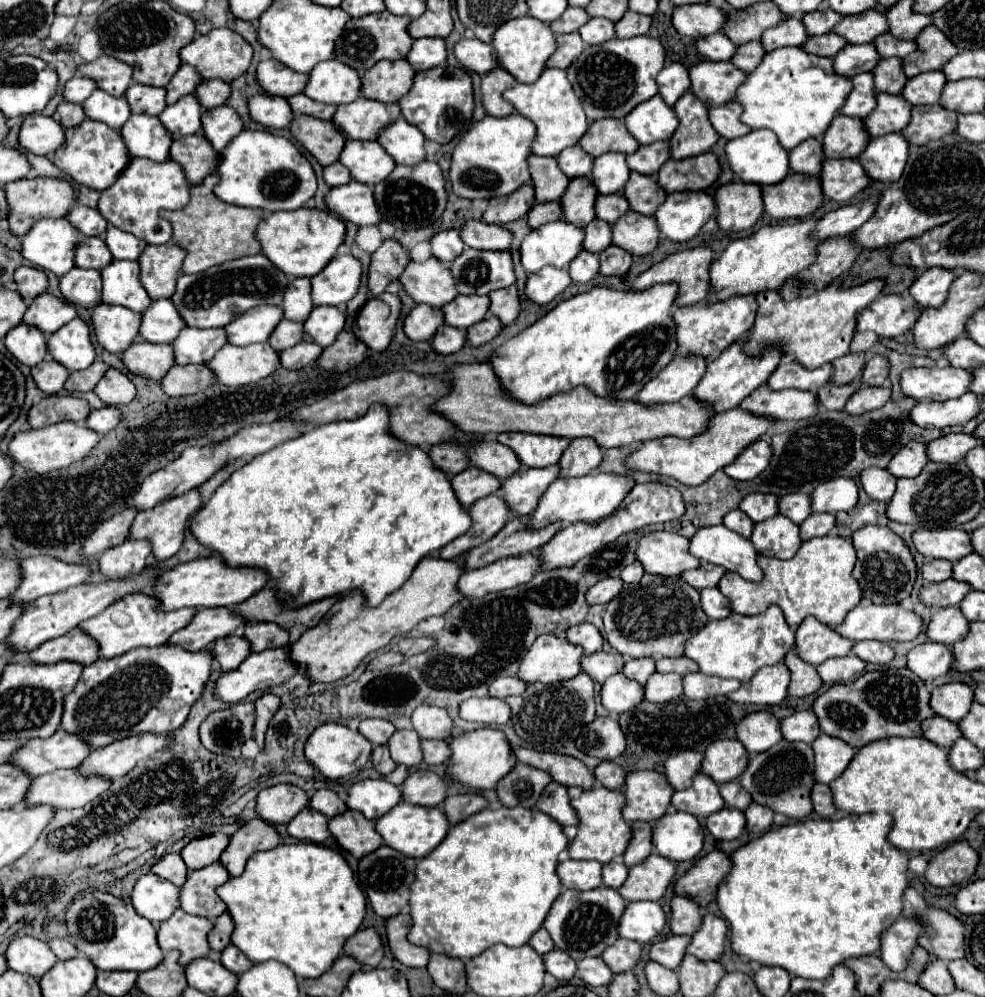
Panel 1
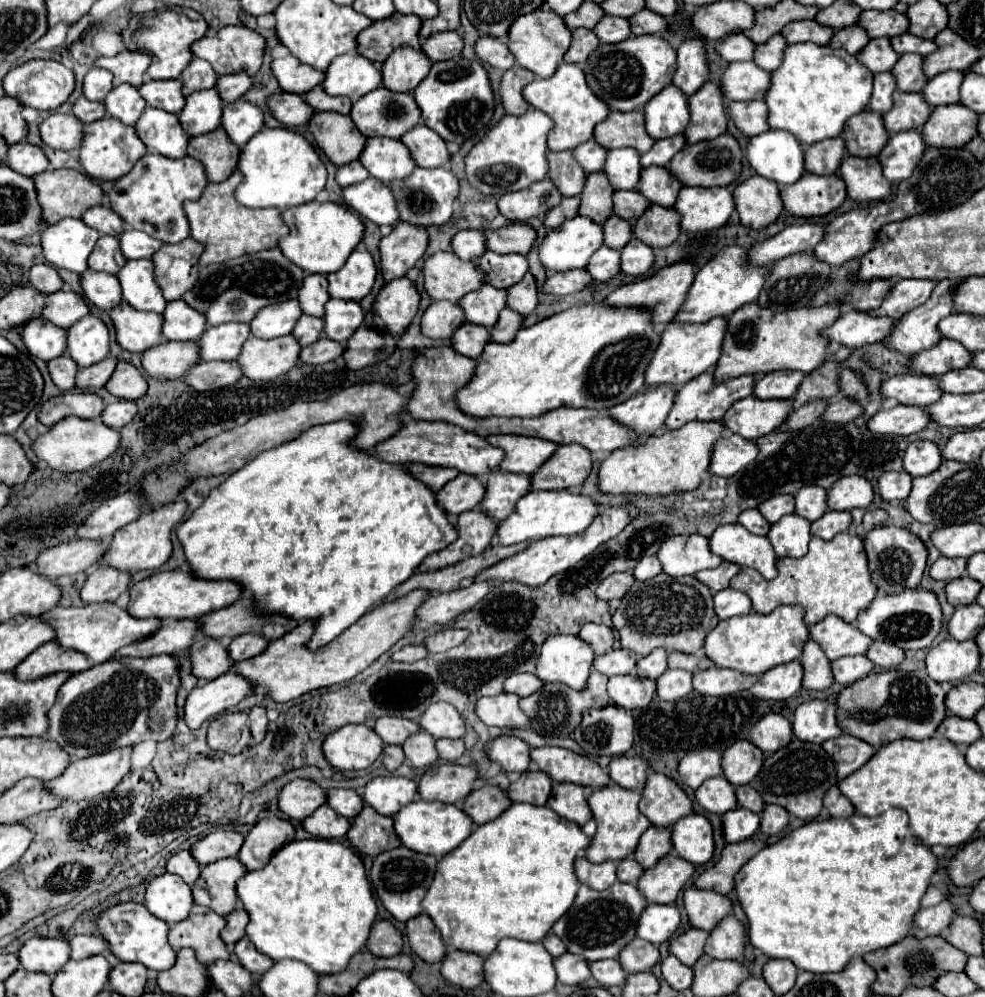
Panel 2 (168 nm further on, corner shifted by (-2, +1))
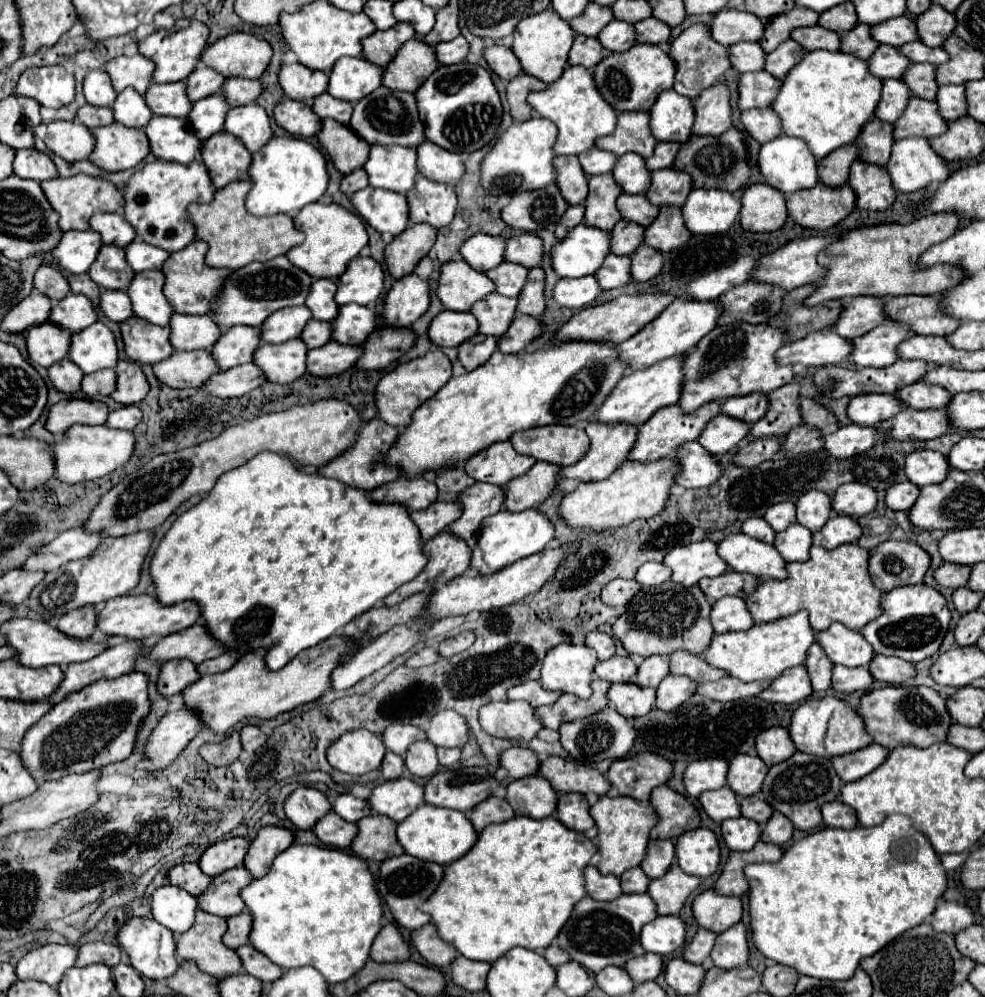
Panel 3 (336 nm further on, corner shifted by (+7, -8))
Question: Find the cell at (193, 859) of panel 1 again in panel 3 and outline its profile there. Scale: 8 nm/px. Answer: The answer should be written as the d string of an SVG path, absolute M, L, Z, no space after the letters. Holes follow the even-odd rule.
M231 838L231 840L215 842L201 854L199 868L207 876L217 876L233 866L241 866L247 854L247 848L249 848L249 840L245 838Z

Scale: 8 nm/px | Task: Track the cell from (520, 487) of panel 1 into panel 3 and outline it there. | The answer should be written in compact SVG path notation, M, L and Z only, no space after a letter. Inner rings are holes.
M477 482L459 494L459 502L463 504L463 514L449 526L449 530L459 538L471 540L479 532L481 522L503 508L505 490L495 484Z

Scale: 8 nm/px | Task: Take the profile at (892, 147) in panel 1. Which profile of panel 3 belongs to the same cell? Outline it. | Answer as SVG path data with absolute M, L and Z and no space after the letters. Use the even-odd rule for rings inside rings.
M921 138L897 140L885 168L891 176L893 188L899 192L923 190L947 180L949 176L945 160L933 152L929 140Z

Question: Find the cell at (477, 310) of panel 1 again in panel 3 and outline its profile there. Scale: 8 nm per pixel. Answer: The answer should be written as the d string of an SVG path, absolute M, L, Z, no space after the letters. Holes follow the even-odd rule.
M497 292L485 296L483 300L475 302L471 314L479 322L479 332L487 336L503 336L505 328L509 328L509 320L515 316L517 298L507 298Z

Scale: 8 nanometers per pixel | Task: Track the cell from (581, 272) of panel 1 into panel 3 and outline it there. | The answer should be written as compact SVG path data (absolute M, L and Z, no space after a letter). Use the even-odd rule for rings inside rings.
M609 254L605 258L605 264L599 268L599 272L595 274L599 286L603 290L611 290L611 288L619 288L623 284L627 284L631 280L631 274L629 274L629 264L631 264L631 258L629 256L615 256L615 254Z

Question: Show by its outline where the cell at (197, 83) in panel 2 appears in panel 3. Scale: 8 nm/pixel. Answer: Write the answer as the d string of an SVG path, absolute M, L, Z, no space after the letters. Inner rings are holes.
M201 64L185 80L185 84L187 84L187 98L191 102L197 102L201 98L217 94L221 90L223 82L225 82L225 76L221 76L219 72L213 72L211 68L205 68Z

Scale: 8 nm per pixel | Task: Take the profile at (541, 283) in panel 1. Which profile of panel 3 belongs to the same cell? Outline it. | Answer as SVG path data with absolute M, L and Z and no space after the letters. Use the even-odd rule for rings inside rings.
M583 276L577 280L559 280L553 298L563 308L585 308L593 304L593 300L599 296L599 284L593 276Z

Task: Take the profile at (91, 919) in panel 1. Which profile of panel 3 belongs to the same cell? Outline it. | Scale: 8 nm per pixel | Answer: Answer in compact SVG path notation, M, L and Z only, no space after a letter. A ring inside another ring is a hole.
M129 918L129 920L125 920L125 924L119 926L119 930L117 930L117 942L127 952L131 966L141 976L147 976L151 980L169 978L179 966L177 956L175 956L173 932L169 932L167 928L157 924L153 918Z

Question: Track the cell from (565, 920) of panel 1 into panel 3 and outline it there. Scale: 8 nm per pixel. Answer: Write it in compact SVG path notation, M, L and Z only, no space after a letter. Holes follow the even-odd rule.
M623 894L609 904L587 904L587 902L597 900L591 900L589 896L579 900L573 908L571 918L565 922L555 940L557 946L571 956L571 960L579 962L589 972L599 972L605 966L597 964L623 966L625 960L645 954L645 950L639 944L639 932L643 924L657 916L655 902L649 898L649 894Z

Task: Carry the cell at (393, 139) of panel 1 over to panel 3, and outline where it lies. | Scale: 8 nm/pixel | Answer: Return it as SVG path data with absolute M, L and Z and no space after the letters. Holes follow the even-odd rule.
M425 140L417 146L417 170L433 182L455 184L463 174L463 162L457 154Z

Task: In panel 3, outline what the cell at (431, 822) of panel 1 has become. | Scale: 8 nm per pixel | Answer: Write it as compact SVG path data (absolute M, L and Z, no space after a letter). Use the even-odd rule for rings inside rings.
M421 804L409 818L397 824L397 840L403 846L405 854L419 860L429 860L429 862L447 866L475 844L477 834L463 812Z

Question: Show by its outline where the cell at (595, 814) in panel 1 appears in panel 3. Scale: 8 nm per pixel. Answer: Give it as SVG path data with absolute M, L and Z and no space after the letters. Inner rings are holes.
M601 796L597 804L593 804L589 808L591 818L597 824L597 848L599 848L599 864L597 870L601 874L615 874L621 876L625 870L639 866L639 862L645 856L645 846L649 840L649 830L655 826L657 816L655 810L647 804L641 804L639 800L627 798L627 796L617 796L617 798L609 798L609 796Z

